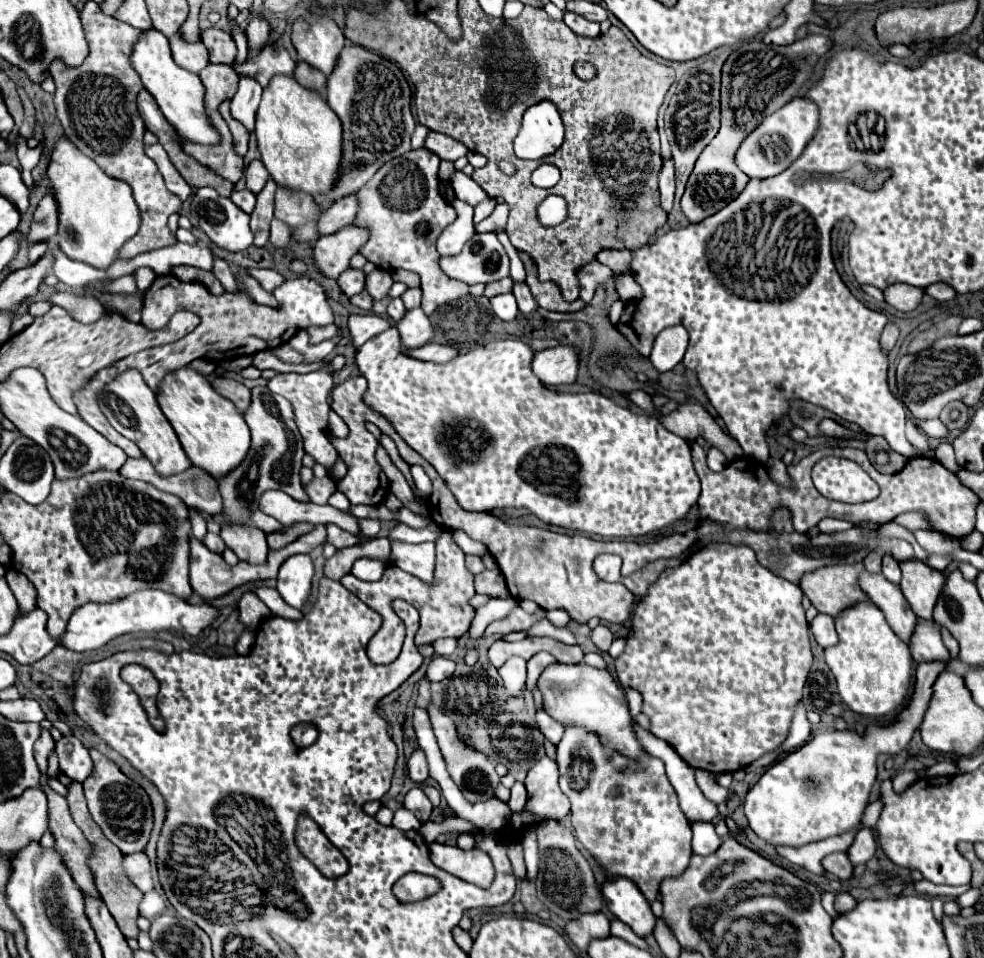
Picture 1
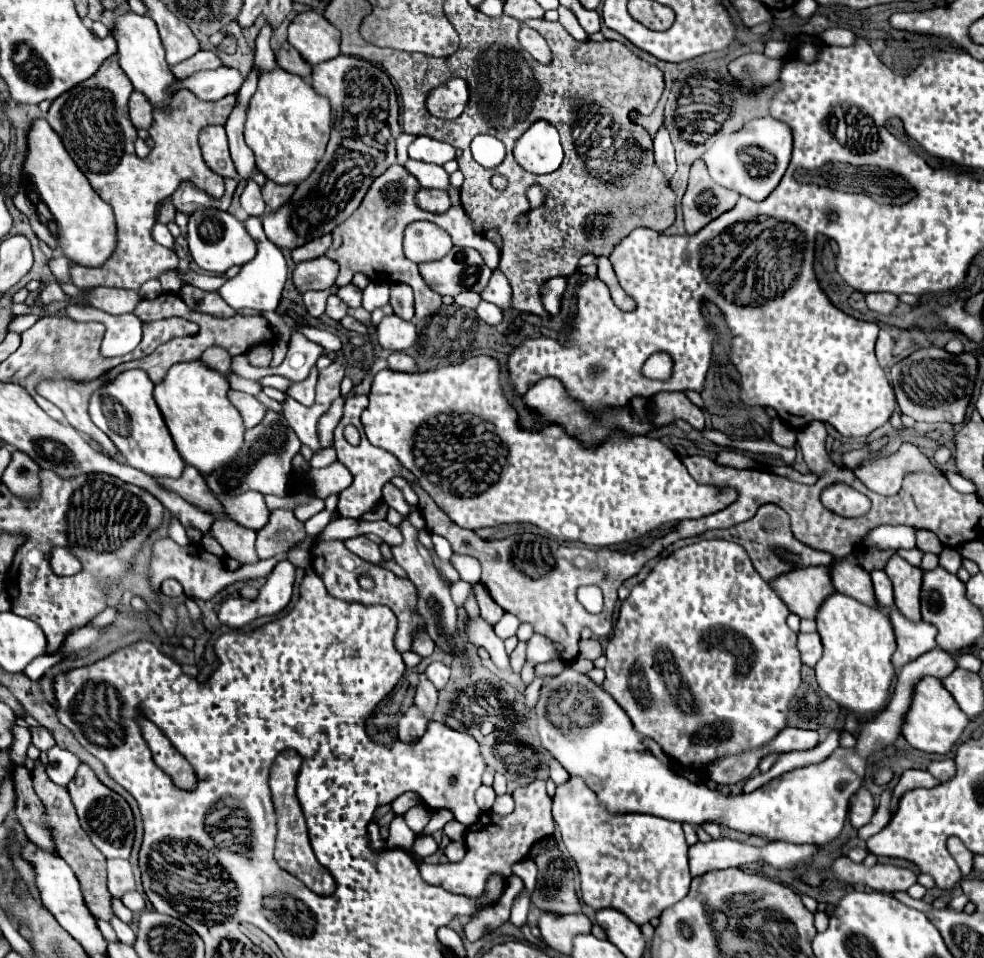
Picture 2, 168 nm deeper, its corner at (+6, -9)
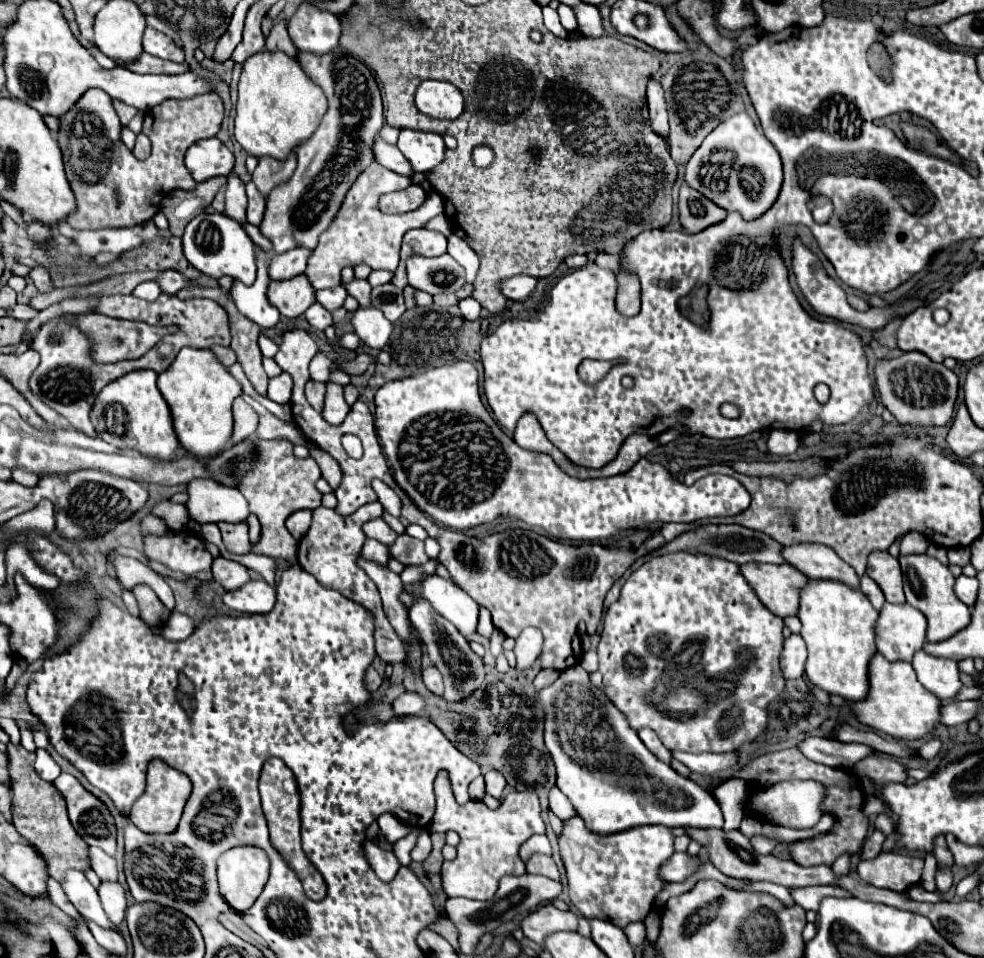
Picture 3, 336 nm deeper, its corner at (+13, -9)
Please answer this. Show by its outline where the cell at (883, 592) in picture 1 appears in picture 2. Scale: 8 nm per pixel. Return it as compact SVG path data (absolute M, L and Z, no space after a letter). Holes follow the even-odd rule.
M834 560L828 566L828 572L830 572L832 584L834 584L834 588L838 592L842 592L842 594L846 594L850 598L856 598L862 604L878 606L876 600L874 600L870 574L862 566L852 564L848 560Z

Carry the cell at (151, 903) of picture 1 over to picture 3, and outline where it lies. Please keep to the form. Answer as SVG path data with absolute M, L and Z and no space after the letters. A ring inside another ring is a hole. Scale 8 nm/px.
M103 882L101 888L97 890L103 902L103 908L107 910L107 916L111 922L121 924L125 920L127 912L127 890L119 882Z

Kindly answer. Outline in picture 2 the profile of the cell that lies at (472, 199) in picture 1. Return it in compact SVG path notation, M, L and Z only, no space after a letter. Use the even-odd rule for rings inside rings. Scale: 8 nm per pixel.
M406 160L404 168L410 170L410 174L414 174L414 178L418 178L420 186L424 188L442 188L450 194L450 200L454 206L460 206L460 192L450 188L448 184L448 174L442 166L434 166L434 164L426 164L426 162L414 162L414 160Z

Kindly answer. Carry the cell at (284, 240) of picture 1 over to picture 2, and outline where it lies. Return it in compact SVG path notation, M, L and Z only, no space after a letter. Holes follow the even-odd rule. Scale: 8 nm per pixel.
M340 54L334 60L320 62L312 68L312 86L318 94L330 100L336 114L336 124L332 128L326 154L314 168L314 174L296 186L290 202L286 202L286 206L274 214L266 212L262 218L270 242L288 250L330 234L356 210L374 178L396 162L394 140L402 132L398 126L396 90L388 74L368 60ZM342 130L366 130L366 134L362 140L346 140Z

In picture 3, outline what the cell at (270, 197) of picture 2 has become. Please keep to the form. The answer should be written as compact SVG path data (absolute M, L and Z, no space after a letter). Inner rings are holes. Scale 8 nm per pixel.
M291 154L291 158L287 158L287 162L271 162L271 158L261 158L259 166L253 172L253 182L257 186L257 190L267 196L275 186L285 184L293 170L295 170L295 154Z

